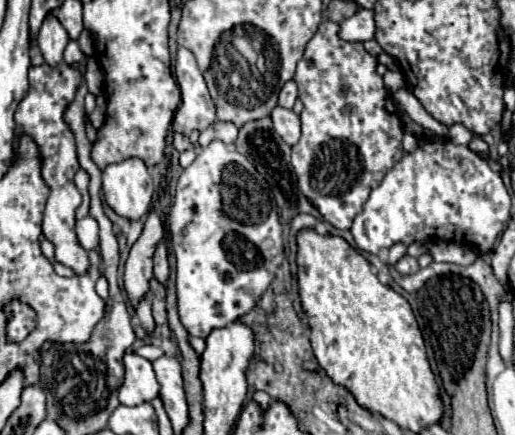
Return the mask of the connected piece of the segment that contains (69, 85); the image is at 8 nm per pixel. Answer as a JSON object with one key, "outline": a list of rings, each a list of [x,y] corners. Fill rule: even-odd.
{"outline":[[[64,61],[56,67],[44,65],[32,65],[28,71],[28,93],[20,101],[20,107],[16,109],[16,139],[22,135],[30,135],[34,143],[40,147],[40,165],[42,165],[42,179],[50,187],[50,197],[44,211],[44,223],[42,231],[44,235],[56,245],[56,259],[64,263],[66,267],[72,267],[78,275],[86,273],[88,269],[88,253],[80,247],[76,239],[76,219],[74,211],[82,203],[82,195],[74,185],[74,175],[80,169],[76,159],[76,145],[74,135],[70,127],[64,123],[62,113],[70,105],[70,101],[76,95],[76,89],[82,83],[82,73]]]}

